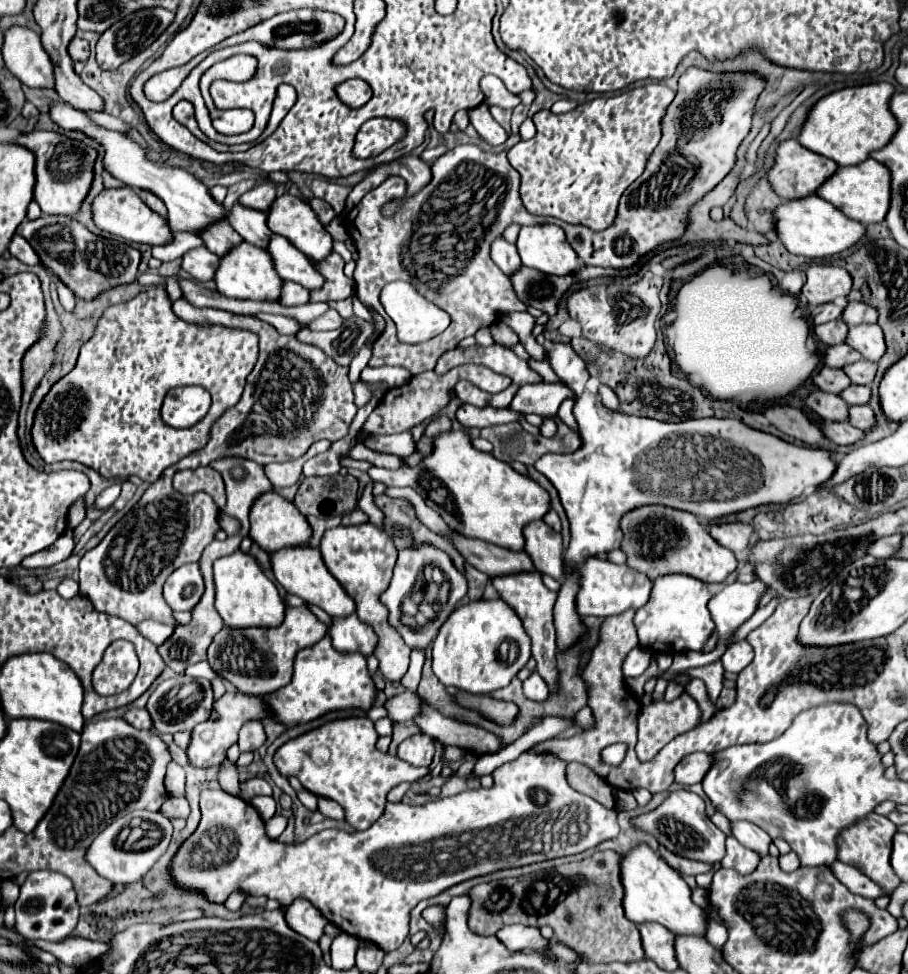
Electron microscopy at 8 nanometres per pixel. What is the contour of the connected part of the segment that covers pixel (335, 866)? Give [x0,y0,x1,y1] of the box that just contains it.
[171,751,619,953]

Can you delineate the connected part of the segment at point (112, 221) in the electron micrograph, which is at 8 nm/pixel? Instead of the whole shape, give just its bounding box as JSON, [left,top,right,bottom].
[93,187,173,247]

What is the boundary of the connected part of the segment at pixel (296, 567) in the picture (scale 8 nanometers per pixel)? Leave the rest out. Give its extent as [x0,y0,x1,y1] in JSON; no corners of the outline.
[271,547,357,617]

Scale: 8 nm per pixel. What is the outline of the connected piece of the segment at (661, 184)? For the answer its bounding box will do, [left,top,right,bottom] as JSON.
[569,67,763,269]

